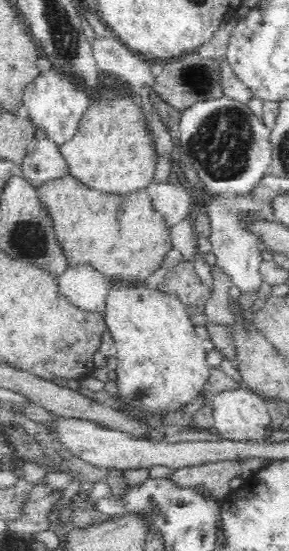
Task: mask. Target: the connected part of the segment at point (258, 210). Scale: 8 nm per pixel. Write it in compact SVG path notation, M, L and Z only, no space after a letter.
M250 192L243 195L218 195L211 206L206 209L210 217L210 241L212 252L217 257L217 263L239 288L241 293L255 293L259 291L264 282L260 273L261 250L259 242L261 237L248 228L257 219L264 219L267 214L272 213L272 204L267 200L259 200L257 196L251 196Z

